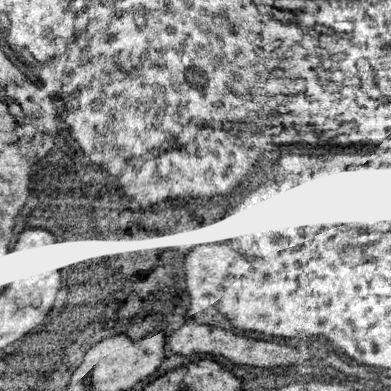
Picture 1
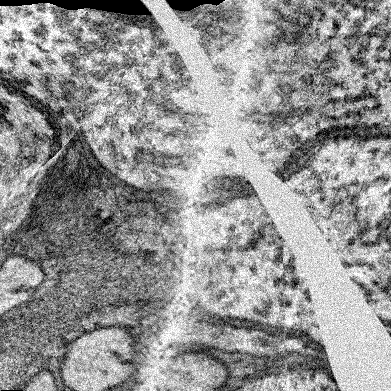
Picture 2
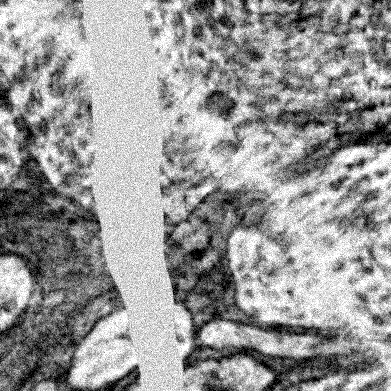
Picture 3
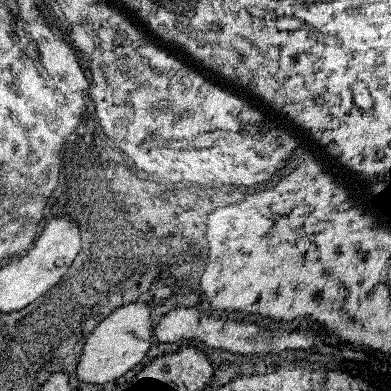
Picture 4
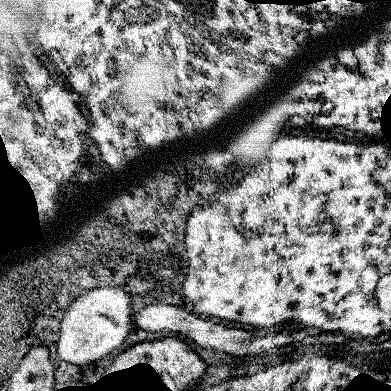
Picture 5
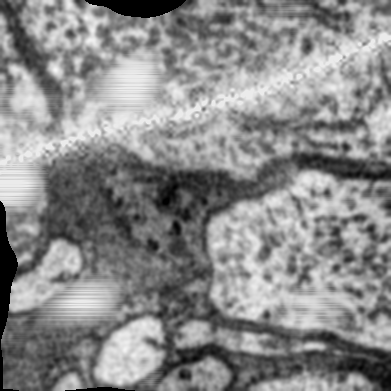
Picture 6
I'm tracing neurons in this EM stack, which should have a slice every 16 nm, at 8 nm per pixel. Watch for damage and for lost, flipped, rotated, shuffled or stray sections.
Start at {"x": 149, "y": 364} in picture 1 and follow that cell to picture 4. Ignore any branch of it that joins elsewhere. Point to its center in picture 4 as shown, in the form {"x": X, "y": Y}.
{"x": 120, "y": 343}

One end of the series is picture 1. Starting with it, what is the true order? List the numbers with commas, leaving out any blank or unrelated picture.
1, 3, 5, 4, 6, 2

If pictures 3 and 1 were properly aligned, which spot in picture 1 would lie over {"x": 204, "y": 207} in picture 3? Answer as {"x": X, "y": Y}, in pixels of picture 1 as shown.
{"x": 153, "y": 216}

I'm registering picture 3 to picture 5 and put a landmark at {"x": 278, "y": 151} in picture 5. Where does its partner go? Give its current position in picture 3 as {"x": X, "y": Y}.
{"x": 339, "y": 157}

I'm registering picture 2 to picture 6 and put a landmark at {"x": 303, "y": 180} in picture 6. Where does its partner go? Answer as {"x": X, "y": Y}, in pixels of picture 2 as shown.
{"x": 326, "y": 153}

